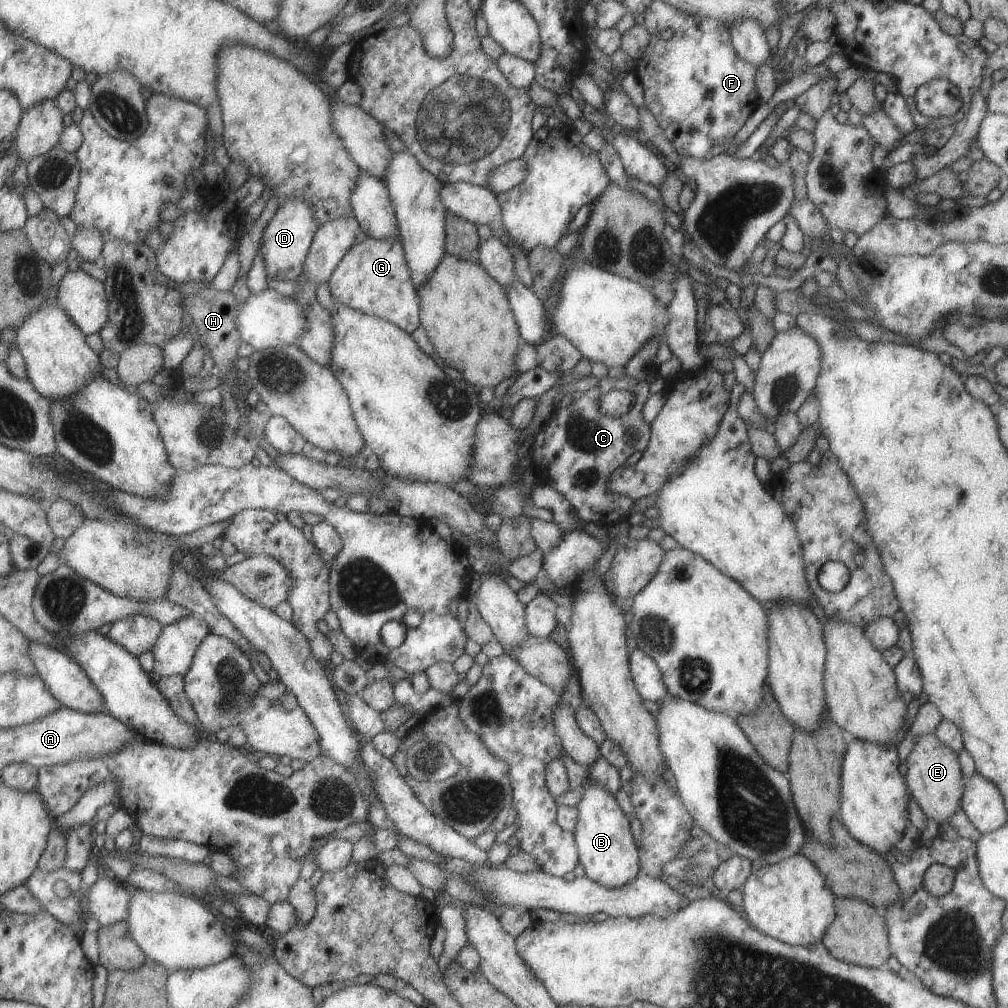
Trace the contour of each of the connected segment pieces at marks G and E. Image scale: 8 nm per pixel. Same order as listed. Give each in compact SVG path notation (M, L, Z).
M367 237L362 242L351 245L333 269L327 283L335 304L386 320L407 334L411 334L420 325L420 298L411 282L399 237Z
M919 734L913 738L913 748L907 756L907 771L904 776L910 796L915 799L925 818L939 825L948 822L956 810L961 809L961 797L964 791L961 768L957 753L946 744L939 742L932 734Z

